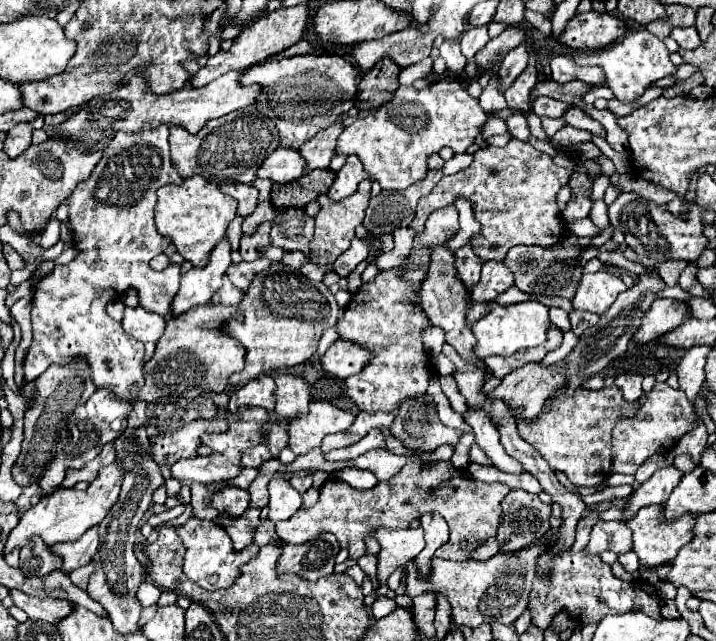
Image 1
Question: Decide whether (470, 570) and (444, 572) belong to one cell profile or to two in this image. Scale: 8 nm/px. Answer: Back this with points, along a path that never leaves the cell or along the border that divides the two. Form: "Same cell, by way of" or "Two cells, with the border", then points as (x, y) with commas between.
Same cell, by way of (457, 569)

